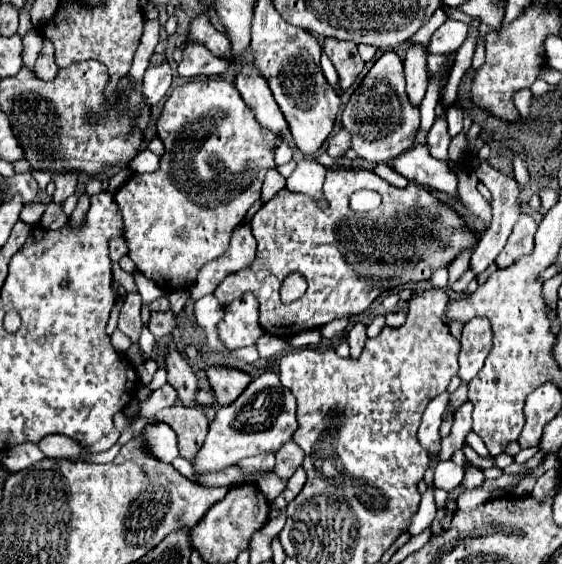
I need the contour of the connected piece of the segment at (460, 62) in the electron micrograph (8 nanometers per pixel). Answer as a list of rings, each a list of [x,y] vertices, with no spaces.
[[[473,17],[471,25],[469,25],[469,35],[463,41],[463,45],[459,47],[459,51],[455,53],[455,63],[453,63],[453,69],[451,69],[451,77],[449,77],[449,83],[445,87],[445,95],[447,95],[445,101],[455,101],[459,81],[465,75],[465,71],[471,67],[471,59],[473,59],[473,53],[475,53],[475,47],[477,47],[477,37],[479,37],[479,25],[481,25],[481,19]]]

